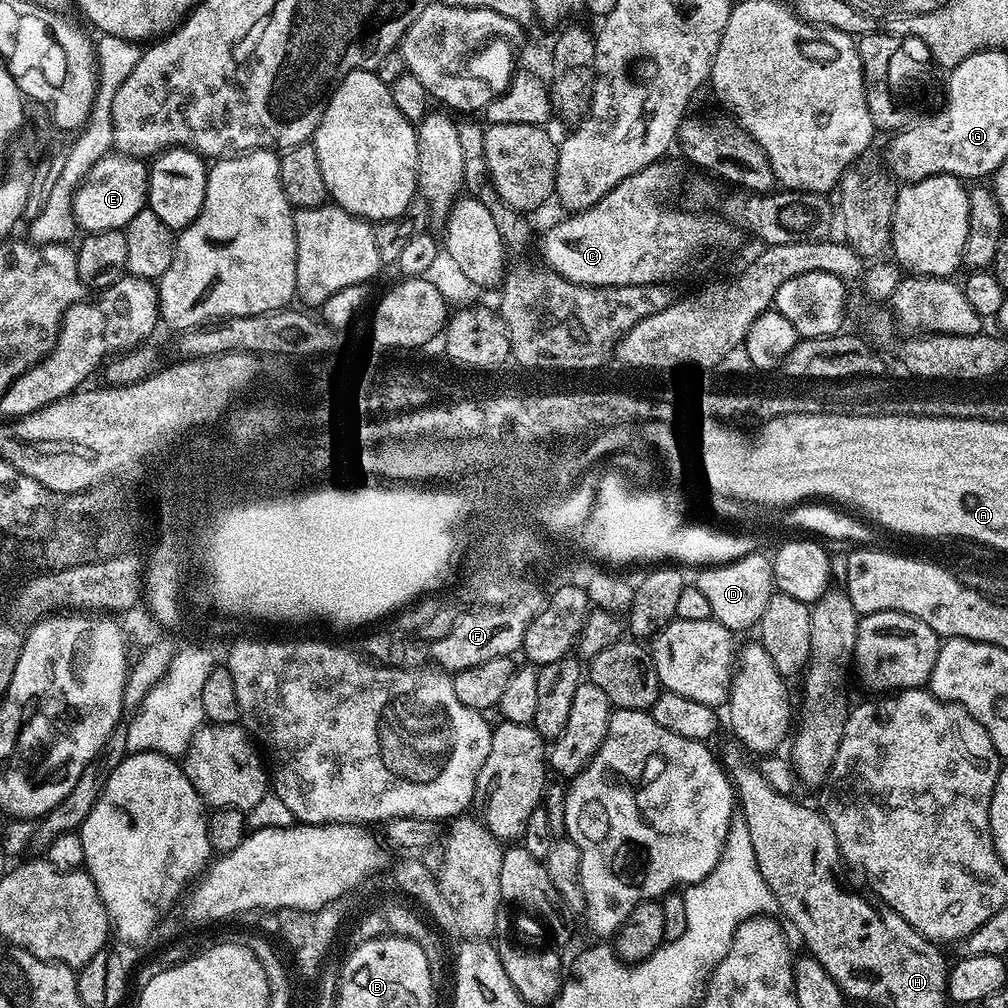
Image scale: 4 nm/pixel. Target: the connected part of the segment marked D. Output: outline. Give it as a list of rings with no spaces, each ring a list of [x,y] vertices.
[[[757,550],[737,560],[704,566],[697,571],[700,573],[694,580],[694,586],[702,590],[702,594],[706,594],[712,619],[729,628],[734,634],[741,634],[747,628],[755,629],[766,610],[766,602],[770,602],[774,594],[776,579],[772,573],[772,560],[762,553],[763,551]]]

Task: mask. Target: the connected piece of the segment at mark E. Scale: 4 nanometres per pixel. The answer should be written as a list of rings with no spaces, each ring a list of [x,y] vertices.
[[[115,150],[98,158],[84,181],[76,189],[72,199],[72,214],[77,229],[85,233],[114,230],[128,225],[130,218],[138,214],[148,203],[149,165],[139,156],[127,156]]]

